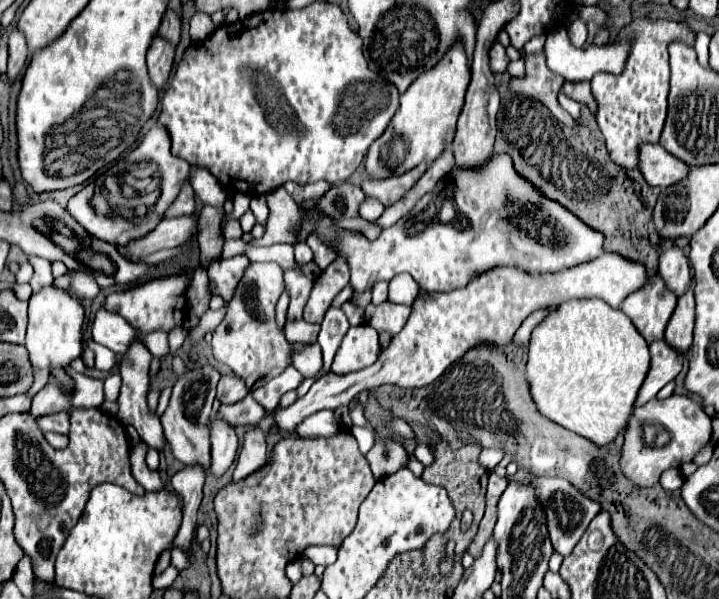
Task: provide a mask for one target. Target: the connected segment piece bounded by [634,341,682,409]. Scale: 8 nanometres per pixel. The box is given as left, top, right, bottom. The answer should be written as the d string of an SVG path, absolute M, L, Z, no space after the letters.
M654 341L650 345L650 371L638 391L634 409L648 403L650 399L654 399L658 395L658 391L670 383L682 369L682 357L672 351L672 347L668 347L664 341Z

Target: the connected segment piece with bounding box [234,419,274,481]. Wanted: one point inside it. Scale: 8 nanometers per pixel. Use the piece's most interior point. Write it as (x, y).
(252, 455)

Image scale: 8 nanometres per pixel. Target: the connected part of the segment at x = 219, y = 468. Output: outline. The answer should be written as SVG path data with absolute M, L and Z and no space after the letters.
M212 421L210 441L212 441L210 473L214 477L222 477L228 471L228 467L234 463L236 449L238 449L238 437L228 423Z

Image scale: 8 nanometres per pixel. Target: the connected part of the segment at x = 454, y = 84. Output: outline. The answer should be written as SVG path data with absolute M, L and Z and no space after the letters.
M454 45L436 67L424 71L408 87L406 93L400 95L400 111L392 117L386 131L372 143L366 155L364 169L370 179L388 179L396 175L404 175L414 169L422 161L432 163L448 143L452 143L456 133L456 119L464 105L464 93L470 83L470 69L466 63L464 47Z

